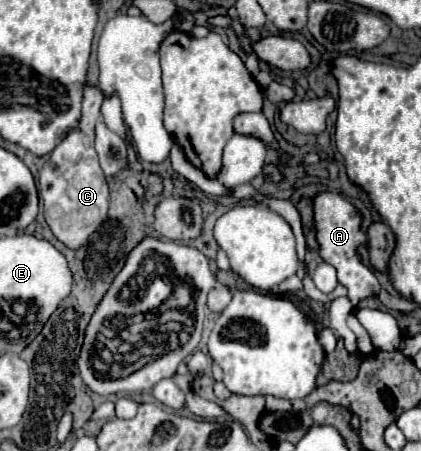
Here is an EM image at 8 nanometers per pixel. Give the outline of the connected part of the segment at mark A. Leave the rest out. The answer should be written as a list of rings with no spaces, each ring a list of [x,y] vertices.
[[[319,192],[313,198],[313,226],[315,226],[315,238],[319,244],[319,256],[323,262],[331,264],[337,270],[337,280],[347,286],[349,290],[349,300],[351,304],[357,304],[363,298],[369,296],[377,296],[379,294],[379,280],[373,274],[373,270],[369,270],[359,256],[359,248],[361,246],[369,246],[369,238],[367,232],[361,228],[361,214],[357,212],[357,208],[345,200],[341,194],[337,192]]]

